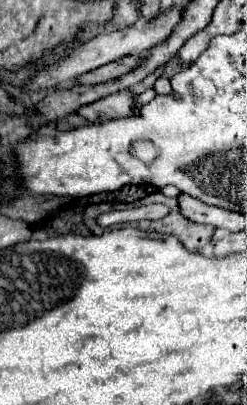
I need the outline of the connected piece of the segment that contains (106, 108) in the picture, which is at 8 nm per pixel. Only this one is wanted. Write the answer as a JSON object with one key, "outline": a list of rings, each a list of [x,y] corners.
{"outline":[[[120,91],[114,95],[108,95],[96,103],[90,103],[86,107],[80,107],[78,113],[86,117],[88,121],[112,121],[130,117],[134,113],[134,99],[136,95],[130,91]]]}

